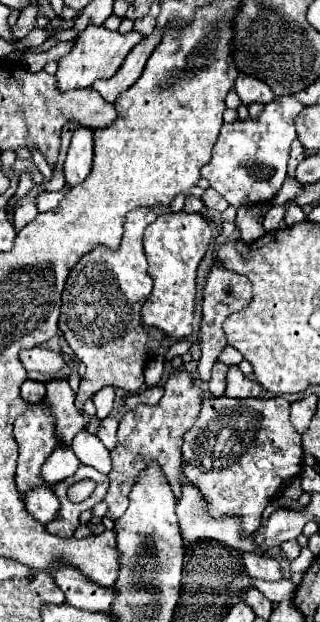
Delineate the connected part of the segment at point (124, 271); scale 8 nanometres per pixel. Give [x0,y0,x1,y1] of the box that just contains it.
[59,211,165,395]

